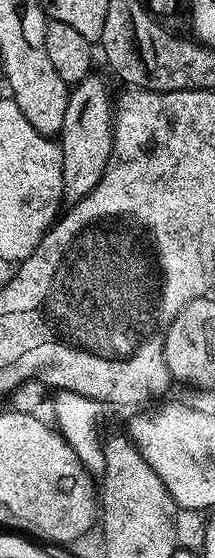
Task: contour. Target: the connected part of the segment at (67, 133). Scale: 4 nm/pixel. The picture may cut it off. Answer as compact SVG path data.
M90 73L82 83L76 84L70 90L67 101L67 114L63 116L63 129L59 136L63 165L61 166L61 180L66 204L77 203L103 177L113 152L113 120L115 118L115 99L109 96L109 87L97 76Z

